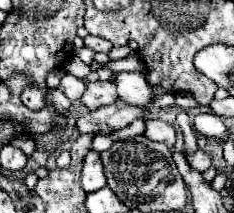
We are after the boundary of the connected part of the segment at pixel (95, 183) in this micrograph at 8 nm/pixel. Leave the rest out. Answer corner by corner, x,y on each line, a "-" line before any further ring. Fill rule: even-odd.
90,151
86,157
84,157
84,167
82,167
82,189
86,193
92,193
92,191
98,191
106,185
106,177
104,177
104,171
102,171
102,163
100,163
100,155
96,151

